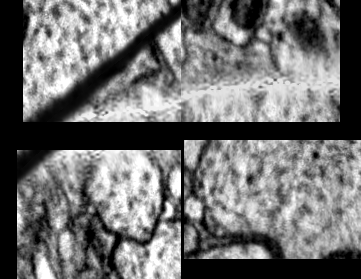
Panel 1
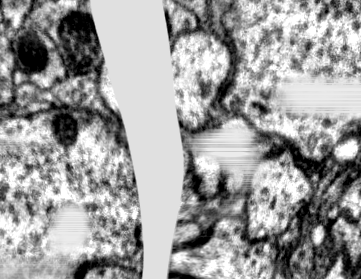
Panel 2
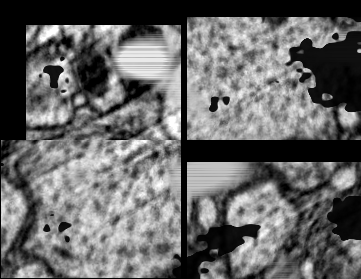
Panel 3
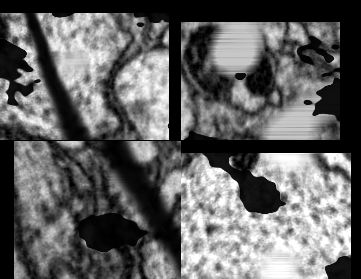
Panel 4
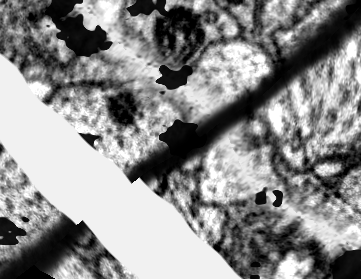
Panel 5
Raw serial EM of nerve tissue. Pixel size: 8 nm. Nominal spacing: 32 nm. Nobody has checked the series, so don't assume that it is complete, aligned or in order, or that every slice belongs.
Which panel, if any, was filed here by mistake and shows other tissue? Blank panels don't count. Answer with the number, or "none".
none

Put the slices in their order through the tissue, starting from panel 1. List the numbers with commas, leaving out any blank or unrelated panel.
1, 3, 2, 4, 5

